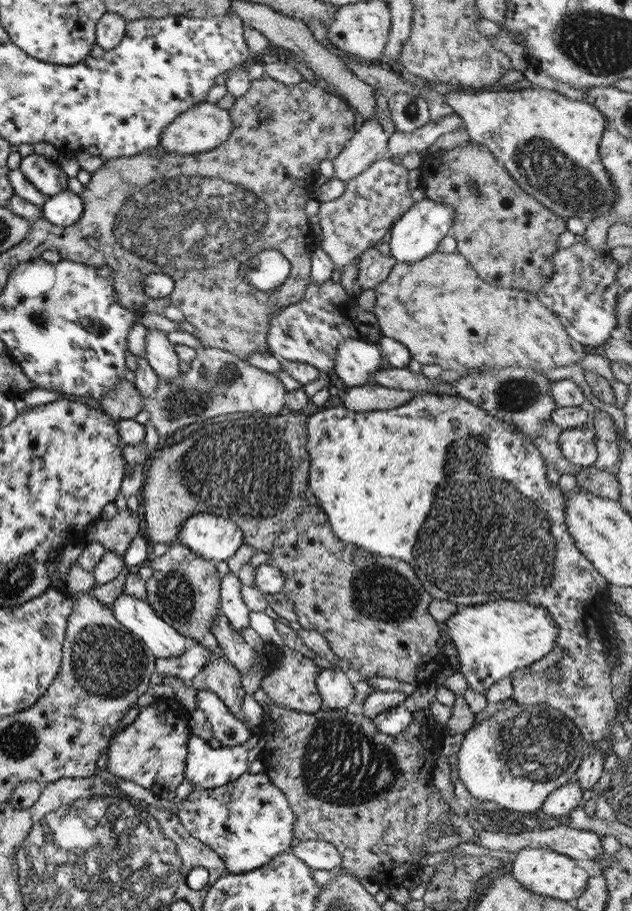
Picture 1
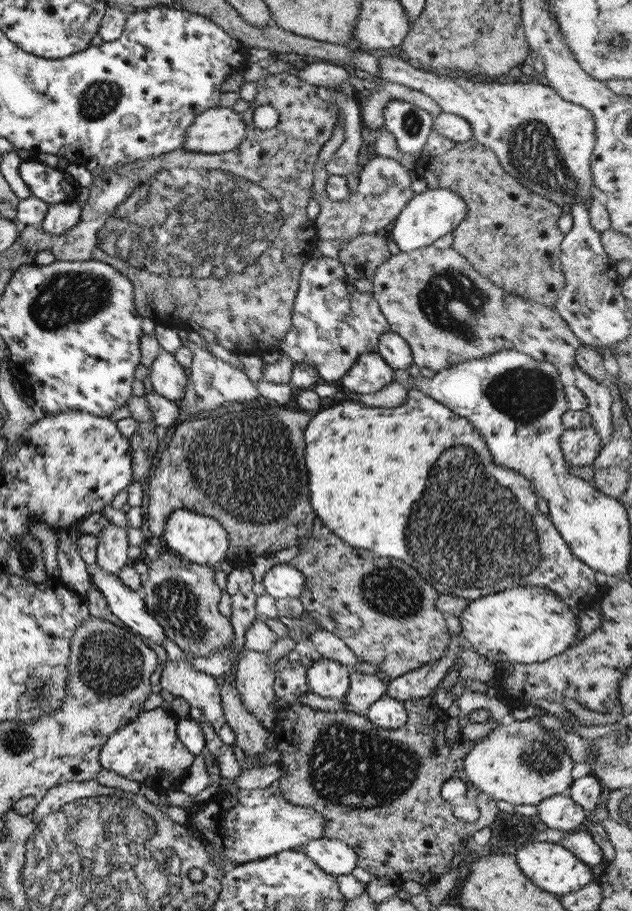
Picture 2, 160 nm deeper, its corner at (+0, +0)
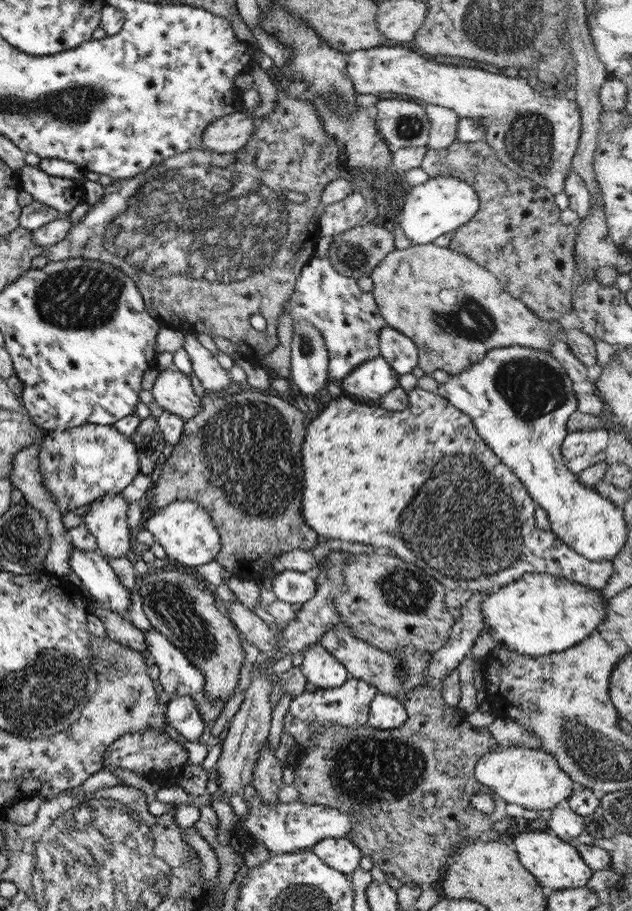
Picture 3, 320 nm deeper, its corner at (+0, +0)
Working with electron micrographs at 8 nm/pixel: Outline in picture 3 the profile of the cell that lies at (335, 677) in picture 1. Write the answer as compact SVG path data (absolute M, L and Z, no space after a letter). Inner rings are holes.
M318 642L312 643L301 651L301 674L307 682L326 689L343 684L348 676L344 666L335 660Z

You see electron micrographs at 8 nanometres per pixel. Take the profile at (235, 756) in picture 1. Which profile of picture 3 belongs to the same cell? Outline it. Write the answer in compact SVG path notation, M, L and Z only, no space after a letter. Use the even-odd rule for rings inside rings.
M189 696L169 699L164 711L169 726L187 742L197 742L204 725L193 701Z

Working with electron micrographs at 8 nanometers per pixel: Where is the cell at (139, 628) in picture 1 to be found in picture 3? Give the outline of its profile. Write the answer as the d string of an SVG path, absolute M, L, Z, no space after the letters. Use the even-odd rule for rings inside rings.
M70 546L69 567L72 579L79 580L89 596L105 602L109 610L128 619L129 591L118 581L109 564L98 551L83 552Z

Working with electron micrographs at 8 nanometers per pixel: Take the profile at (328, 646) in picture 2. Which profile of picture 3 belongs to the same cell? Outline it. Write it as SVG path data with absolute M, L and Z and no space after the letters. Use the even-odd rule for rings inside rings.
M337 622L326 631L323 631L323 634L320 634L318 638L318 643L335 660L338 660L341 666L345 667L348 676L368 682L376 688L377 692L392 697L399 690L407 693L424 682L424 672L426 672L431 655L415 650L410 646L402 646L400 649L391 652L381 650L379 647L365 642L362 638L352 635L349 627L341 622Z

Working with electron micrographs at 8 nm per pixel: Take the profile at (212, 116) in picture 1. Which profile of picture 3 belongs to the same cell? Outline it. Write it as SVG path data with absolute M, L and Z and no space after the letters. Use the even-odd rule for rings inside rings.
M241 109L217 117L202 134L201 148L218 153L239 150L248 141L254 129L254 118Z

